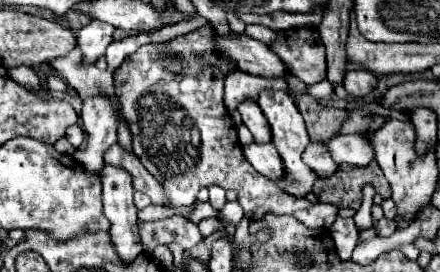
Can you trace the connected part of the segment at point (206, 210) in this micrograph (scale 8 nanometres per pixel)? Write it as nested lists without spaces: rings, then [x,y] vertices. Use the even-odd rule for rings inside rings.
[[[197,201],[197,205],[195,205],[195,211],[193,211],[193,215],[191,215],[191,221],[199,223],[201,219],[205,219],[205,217],[215,217],[215,215],[217,215],[217,211],[211,207],[211,203]]]

